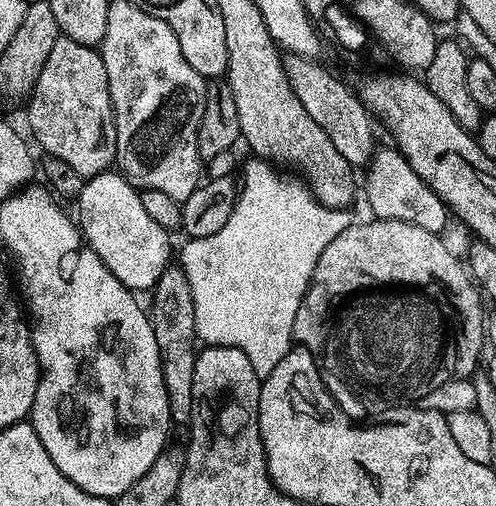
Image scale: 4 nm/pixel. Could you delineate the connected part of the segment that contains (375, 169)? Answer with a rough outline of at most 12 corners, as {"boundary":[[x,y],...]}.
{"boundary":[[395,147],[374,148],[363,197],[374,218],[440,234],[451,214]]}

